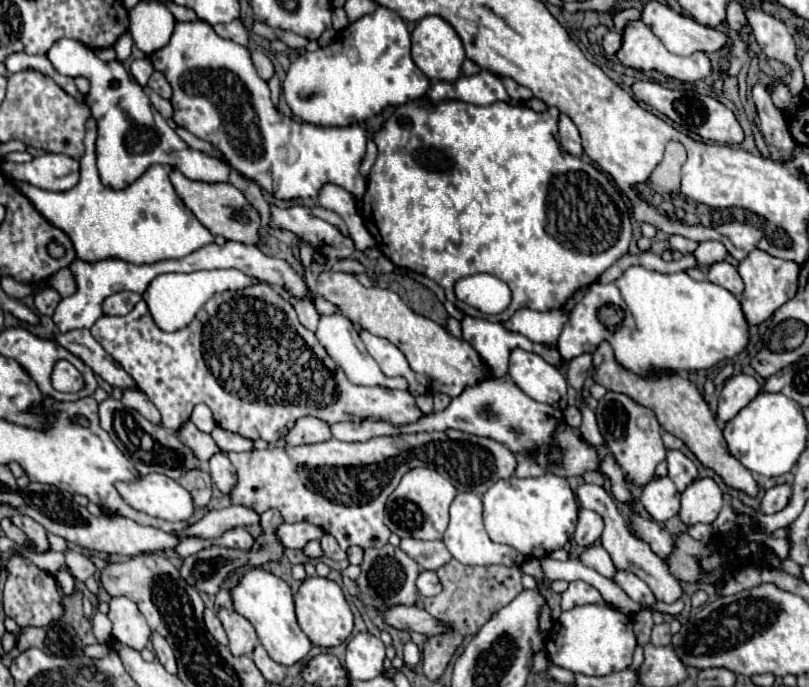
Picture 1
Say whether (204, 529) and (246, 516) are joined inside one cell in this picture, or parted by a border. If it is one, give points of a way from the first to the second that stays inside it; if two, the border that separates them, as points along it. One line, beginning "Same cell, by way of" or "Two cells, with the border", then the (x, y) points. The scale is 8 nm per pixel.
Same cell, by way of (224, 520)

